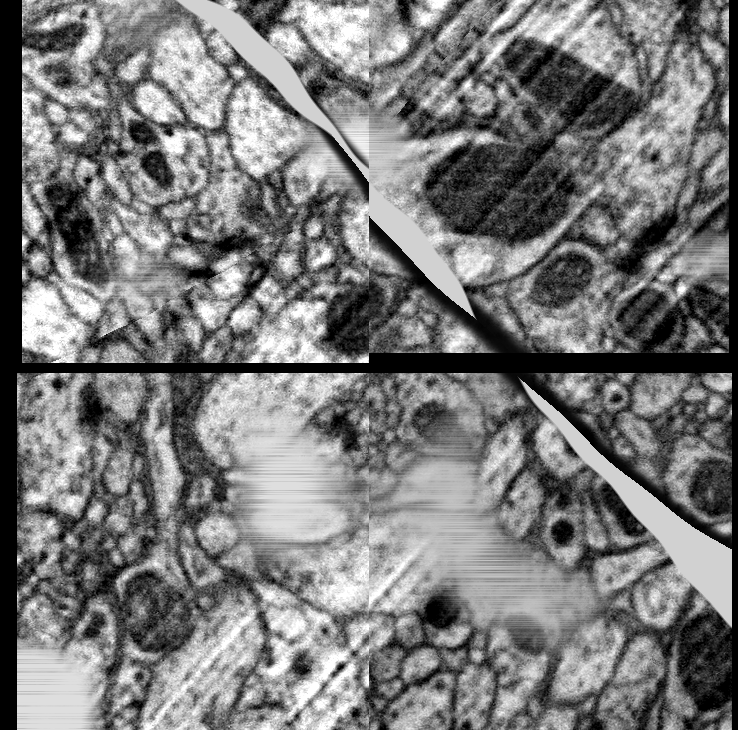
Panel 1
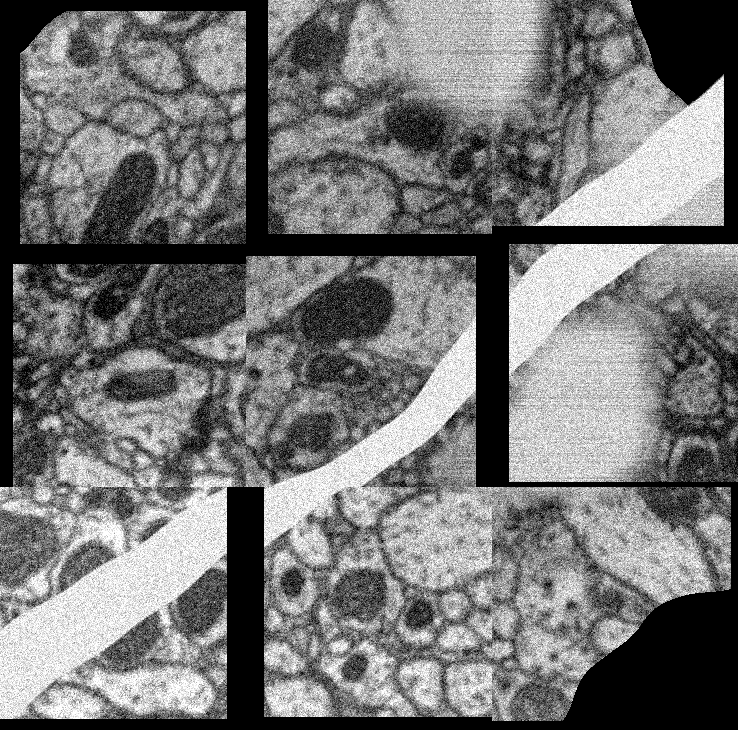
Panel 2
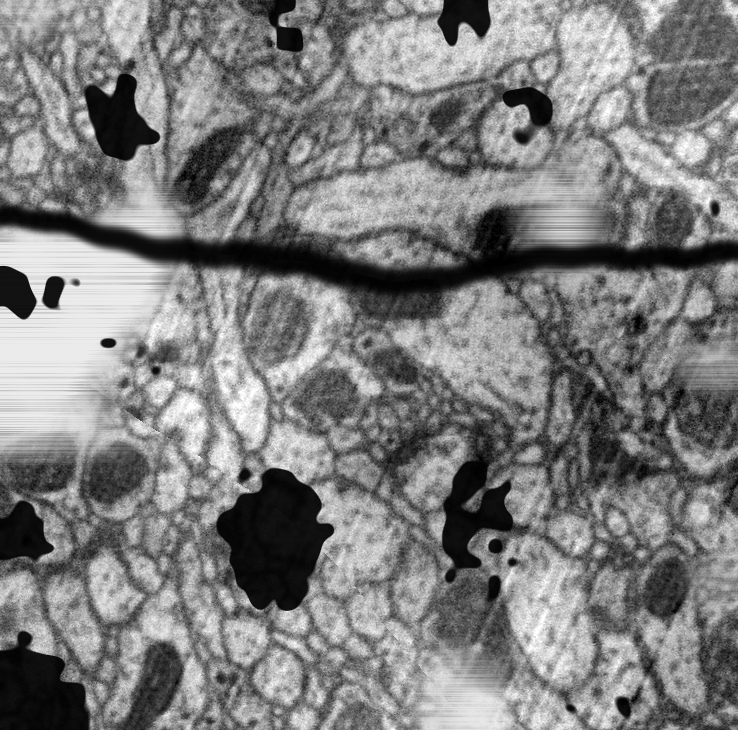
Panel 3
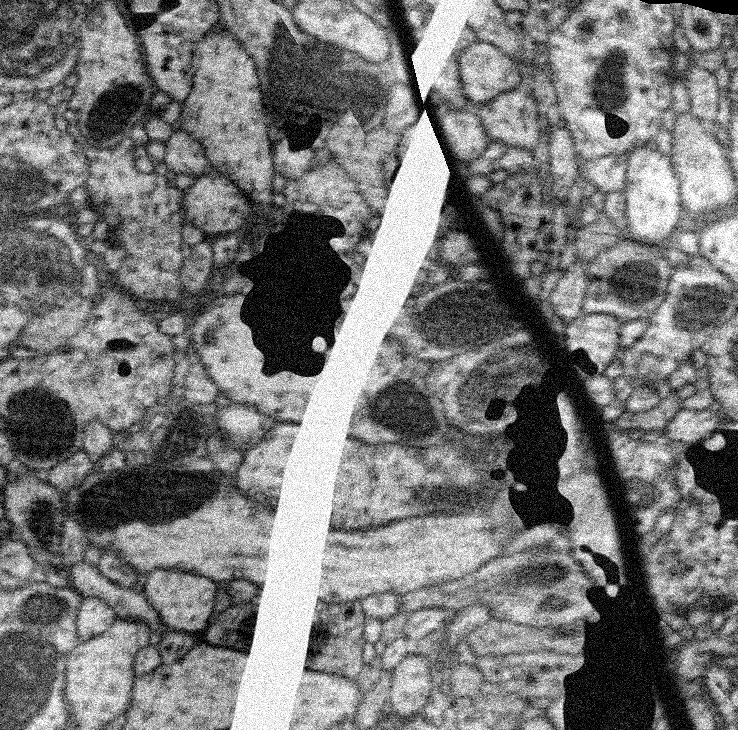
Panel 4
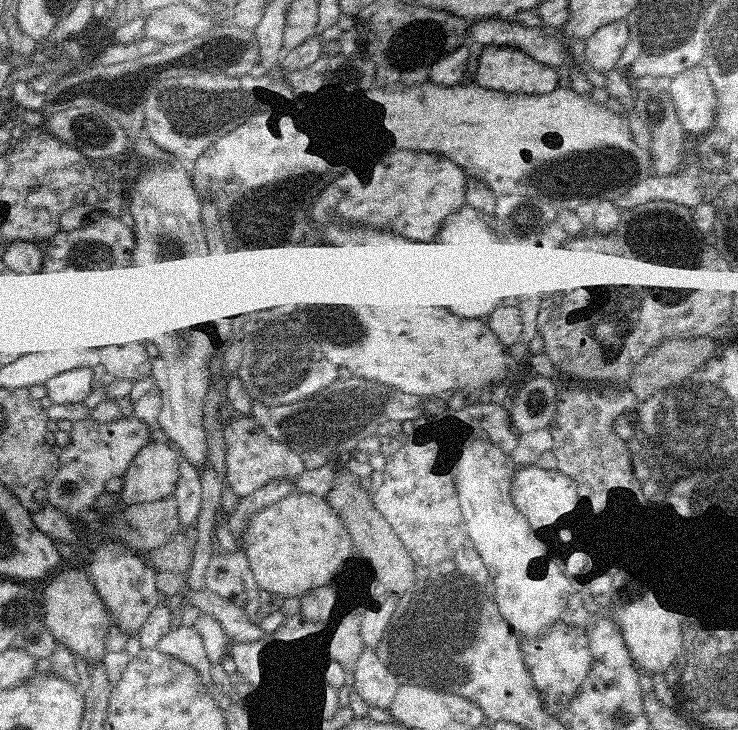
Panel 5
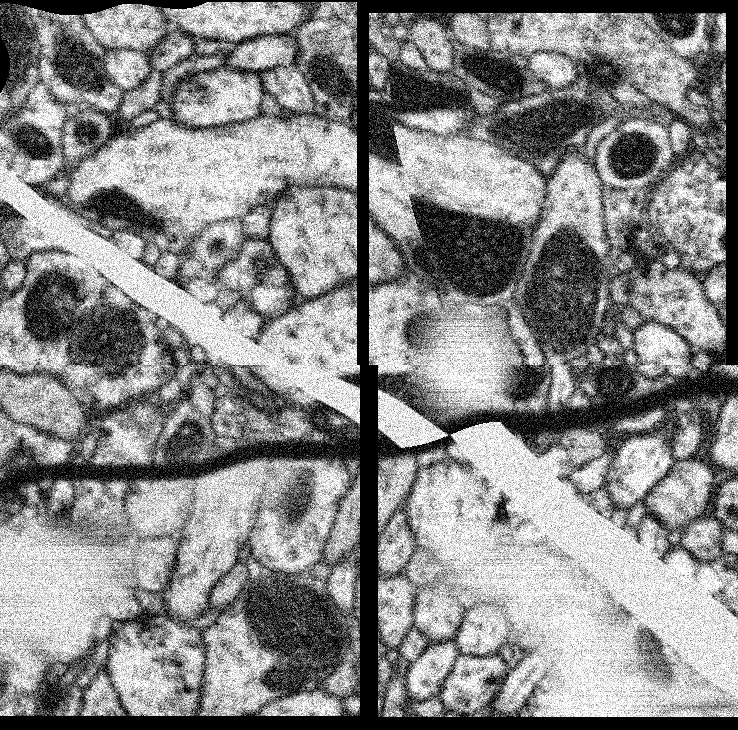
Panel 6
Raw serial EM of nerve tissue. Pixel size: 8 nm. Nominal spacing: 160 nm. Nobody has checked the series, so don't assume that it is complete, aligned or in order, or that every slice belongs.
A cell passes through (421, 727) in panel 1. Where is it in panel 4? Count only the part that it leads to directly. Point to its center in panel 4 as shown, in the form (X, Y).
(488, 73)

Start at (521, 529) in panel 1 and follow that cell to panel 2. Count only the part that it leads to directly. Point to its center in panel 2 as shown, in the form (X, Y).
(312, 545)

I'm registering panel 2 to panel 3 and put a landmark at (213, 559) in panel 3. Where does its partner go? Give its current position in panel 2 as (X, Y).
(356, 618)

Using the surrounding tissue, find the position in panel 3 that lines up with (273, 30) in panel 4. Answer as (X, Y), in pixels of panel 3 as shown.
(504, 670)

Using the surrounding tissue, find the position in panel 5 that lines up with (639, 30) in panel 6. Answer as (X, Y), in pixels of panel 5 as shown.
(89, 11)

